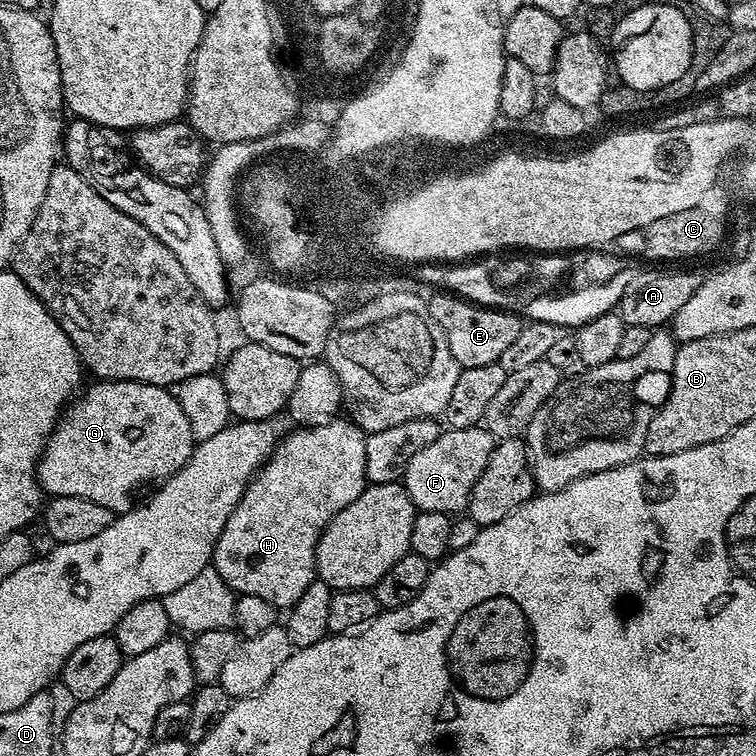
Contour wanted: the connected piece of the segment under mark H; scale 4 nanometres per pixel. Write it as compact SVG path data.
M333 418L324 424L300 426L292 431L277 443L272 457L252 477L238 506L234 506L234 514L226 518L226 526L222 526L211 562L234 593L263 598L277 610L291 608L298 598L302 598L306 586L317 579L316 547L320 535L334 514L338 514L338 510L346 510L346 506L350 506L350 502L354 502L354 498L358 498L368 484L366 434L357 424L347 418Z

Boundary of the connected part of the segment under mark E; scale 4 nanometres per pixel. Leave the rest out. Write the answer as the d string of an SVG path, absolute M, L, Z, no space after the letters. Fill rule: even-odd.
M440 290L435 294L437 296L427 297L428 317L438 322L438 326L442 326L442 334L446 334L446 346L450 346L450 354L454 354L460 367L498 364L502 353L518 338L522 327L521 317L519 316L519 320L511 310L472 304L451 292Z

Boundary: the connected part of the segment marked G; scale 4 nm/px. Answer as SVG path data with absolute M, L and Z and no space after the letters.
M96 380L85 387L65 407L44 454L40 457L40 487L49 497L90 498L98 506L106 506L113 514L128 512L134 506L132 495L143 484L155 485L168 480L192 457L194 437L190 421L182 414L182 406L167 387L143 384L137 380Z

